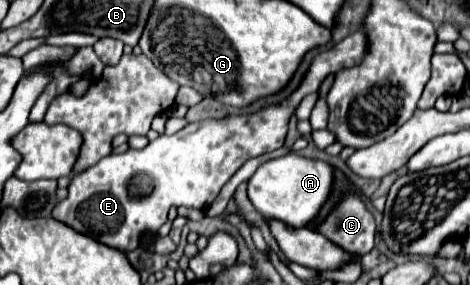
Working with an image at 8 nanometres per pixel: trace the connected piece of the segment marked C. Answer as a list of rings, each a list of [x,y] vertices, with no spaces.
[[[356,194],[346,196],[336,210],[318,226],[318,232],[354,254],[368,254],[374,248],[376,222]]]

